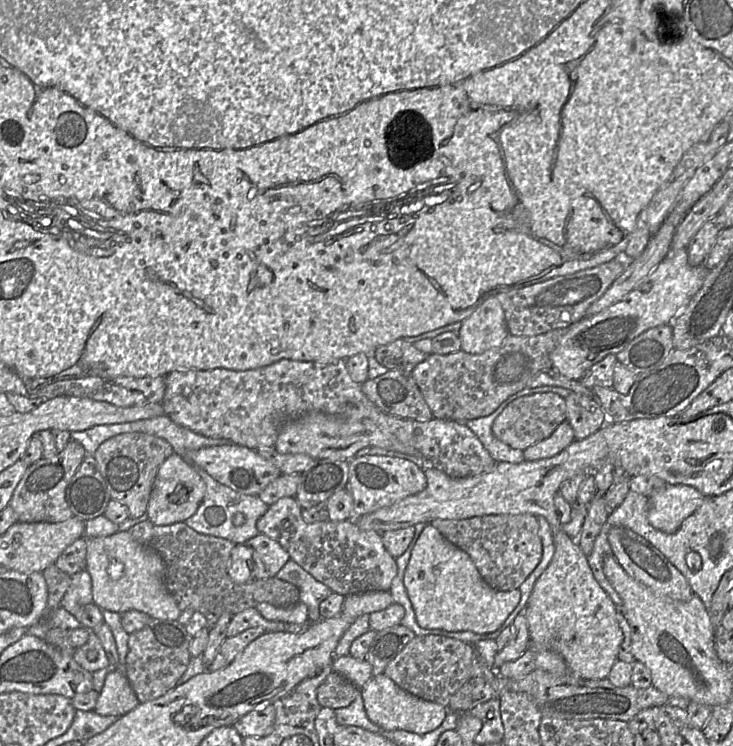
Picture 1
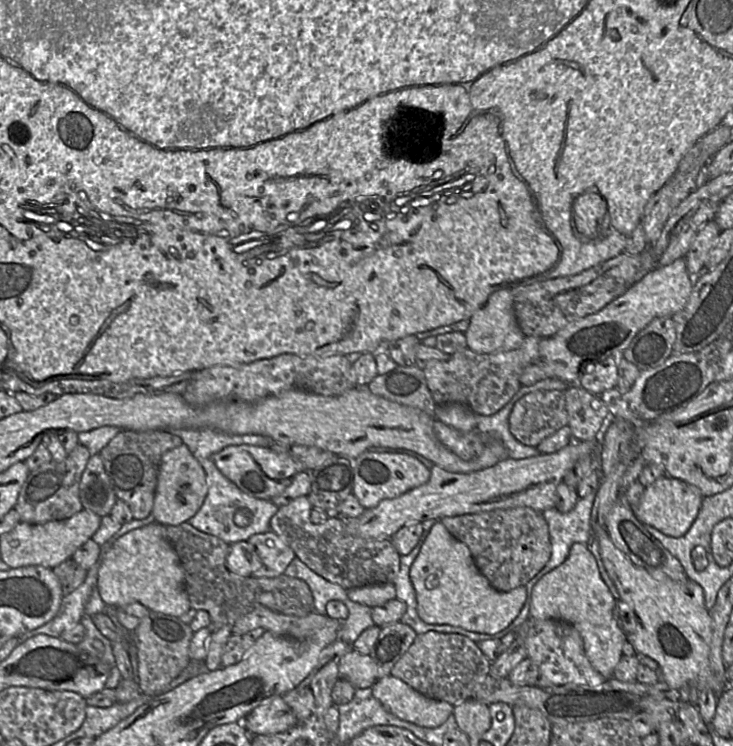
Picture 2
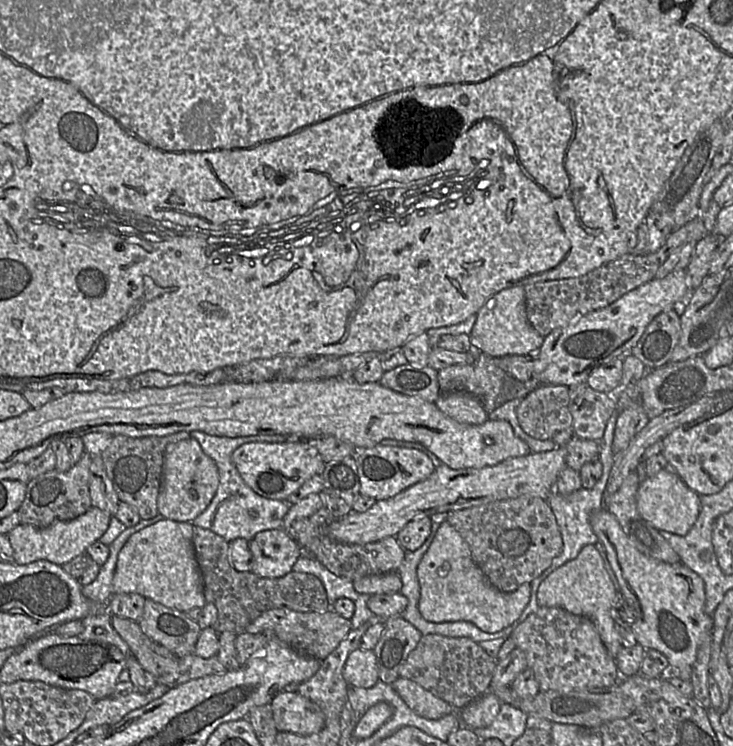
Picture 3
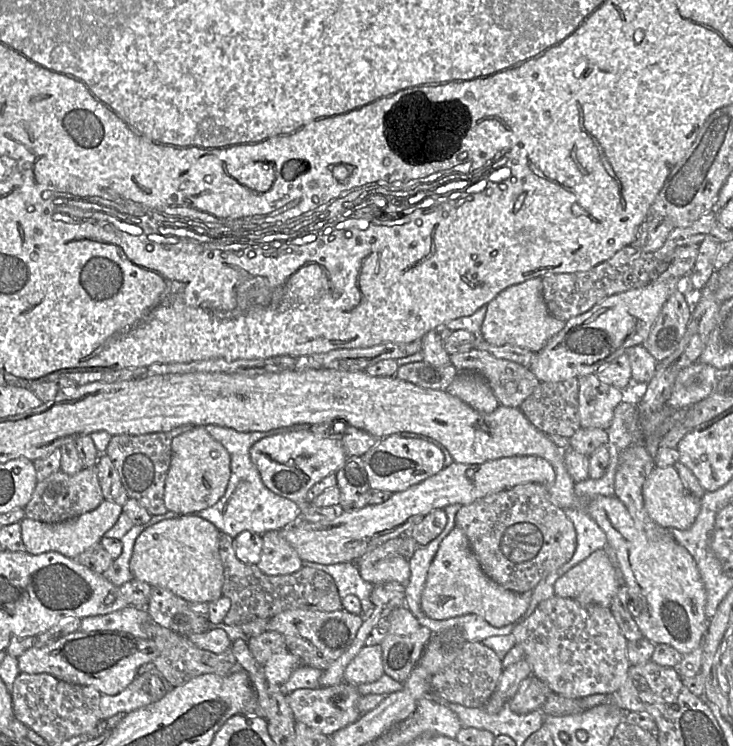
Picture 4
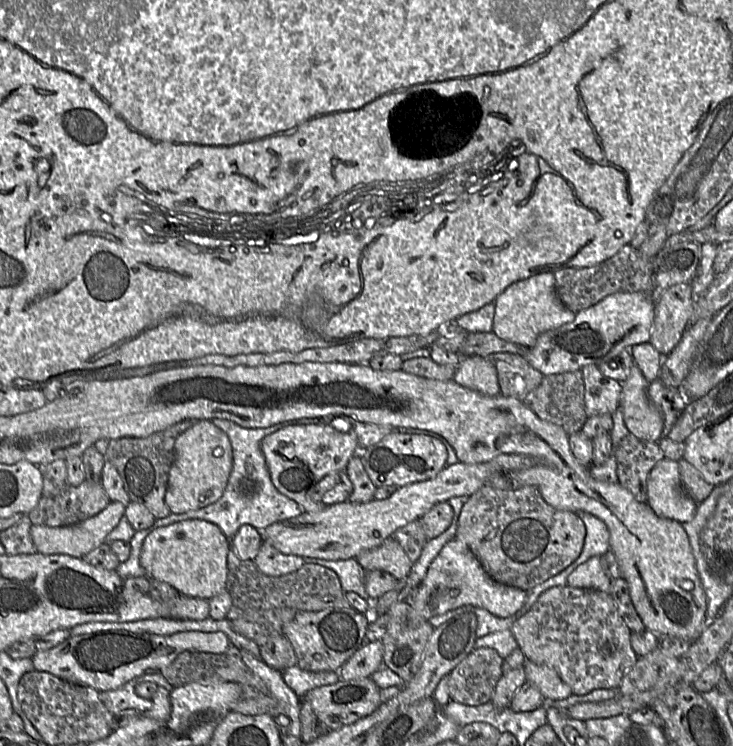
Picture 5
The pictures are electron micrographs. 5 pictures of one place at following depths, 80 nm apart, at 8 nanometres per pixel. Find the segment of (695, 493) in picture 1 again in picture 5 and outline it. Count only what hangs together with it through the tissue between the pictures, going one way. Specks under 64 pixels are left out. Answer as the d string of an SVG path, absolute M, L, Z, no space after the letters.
M664 458L650 471L647 504L659 517L681 524L693 519L698 503L683 489L677 461Z

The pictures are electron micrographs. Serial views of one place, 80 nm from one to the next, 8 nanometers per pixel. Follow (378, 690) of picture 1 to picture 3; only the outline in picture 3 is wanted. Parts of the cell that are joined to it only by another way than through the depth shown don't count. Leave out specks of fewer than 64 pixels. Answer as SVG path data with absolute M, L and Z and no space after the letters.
M399 677L391 686L407 706L421 717L434 720L455 712L452 705L409 679Z

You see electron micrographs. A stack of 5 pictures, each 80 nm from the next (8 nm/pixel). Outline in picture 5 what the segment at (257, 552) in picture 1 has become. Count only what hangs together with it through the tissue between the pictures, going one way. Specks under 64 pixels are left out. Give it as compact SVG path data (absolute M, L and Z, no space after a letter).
M265 540L254 562L263 574L274 577L295 572L305 564L301 556L284 554Z

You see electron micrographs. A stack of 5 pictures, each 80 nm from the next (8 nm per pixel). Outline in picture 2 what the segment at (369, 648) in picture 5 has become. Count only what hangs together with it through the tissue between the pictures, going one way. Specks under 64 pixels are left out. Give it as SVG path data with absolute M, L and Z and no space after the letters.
M355 650L341 657L338 670L340 677L358 689L371 688L377 680L376 666L370 654L361 654Z

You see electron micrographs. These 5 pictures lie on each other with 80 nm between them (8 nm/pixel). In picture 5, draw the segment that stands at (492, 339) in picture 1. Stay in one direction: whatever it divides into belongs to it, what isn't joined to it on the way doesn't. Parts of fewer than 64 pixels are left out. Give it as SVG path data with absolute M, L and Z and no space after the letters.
M542 272L509 285L495 301L492 332L499 338L519 344L527 349L533 347L540 334L572 322L576 314L567 309L555 291L554 272Z

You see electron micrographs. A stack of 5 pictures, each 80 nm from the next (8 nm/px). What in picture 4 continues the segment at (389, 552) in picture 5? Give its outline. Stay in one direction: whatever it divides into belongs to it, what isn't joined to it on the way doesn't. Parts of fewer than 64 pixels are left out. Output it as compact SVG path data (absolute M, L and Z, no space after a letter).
M402 556L376 562L357 562L357 565L361 577L373 585L390 581L405 585L410 577L409 560Z

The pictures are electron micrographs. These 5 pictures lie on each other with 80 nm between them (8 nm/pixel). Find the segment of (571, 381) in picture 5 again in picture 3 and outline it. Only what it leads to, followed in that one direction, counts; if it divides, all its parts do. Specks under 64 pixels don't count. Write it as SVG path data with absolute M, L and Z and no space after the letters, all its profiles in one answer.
M539 385L515 409L521 430L536 440L552 439L560 431L571 429L569 387Z

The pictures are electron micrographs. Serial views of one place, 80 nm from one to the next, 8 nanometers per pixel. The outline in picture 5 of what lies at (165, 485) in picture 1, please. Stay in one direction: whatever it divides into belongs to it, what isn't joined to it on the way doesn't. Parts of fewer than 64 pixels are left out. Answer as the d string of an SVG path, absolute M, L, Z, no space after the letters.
M211 420L196 421L175 440L174 461L165 494L170 512L183 514L215 503L224 493L232 468L233 452L227 434Z

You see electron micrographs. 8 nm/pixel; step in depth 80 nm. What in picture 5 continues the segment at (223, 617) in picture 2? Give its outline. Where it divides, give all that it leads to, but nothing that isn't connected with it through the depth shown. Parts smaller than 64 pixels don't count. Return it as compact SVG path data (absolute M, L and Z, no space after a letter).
M231 548L227 556L225 590L232 597L232 605L225 618L231 621L235 632L253 640L259 647L277 635L283 635L283 626L292 621L298 610L352 608L346 599L339 576L331 569L304 564L295 572L283 576L268 576L256 566L254 560L242 560Z

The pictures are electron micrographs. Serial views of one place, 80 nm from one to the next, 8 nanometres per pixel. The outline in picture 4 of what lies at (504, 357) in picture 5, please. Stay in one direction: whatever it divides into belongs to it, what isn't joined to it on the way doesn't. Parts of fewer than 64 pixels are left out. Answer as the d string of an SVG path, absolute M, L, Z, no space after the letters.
M475 348L470 351L451 354L450 363L460 372L477 373L483 377L492 389L499 405L506 407L519 408L522 402L540 384L540 381L528 367L509 360L496 358L487 351Z

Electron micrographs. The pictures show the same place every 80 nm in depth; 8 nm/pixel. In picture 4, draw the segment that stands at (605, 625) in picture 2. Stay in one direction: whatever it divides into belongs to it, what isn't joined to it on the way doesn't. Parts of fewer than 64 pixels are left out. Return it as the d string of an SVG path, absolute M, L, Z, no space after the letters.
M596 550L554 583L554 595L571 598L582 605L610 607L619 586L619 573L604 550Z

